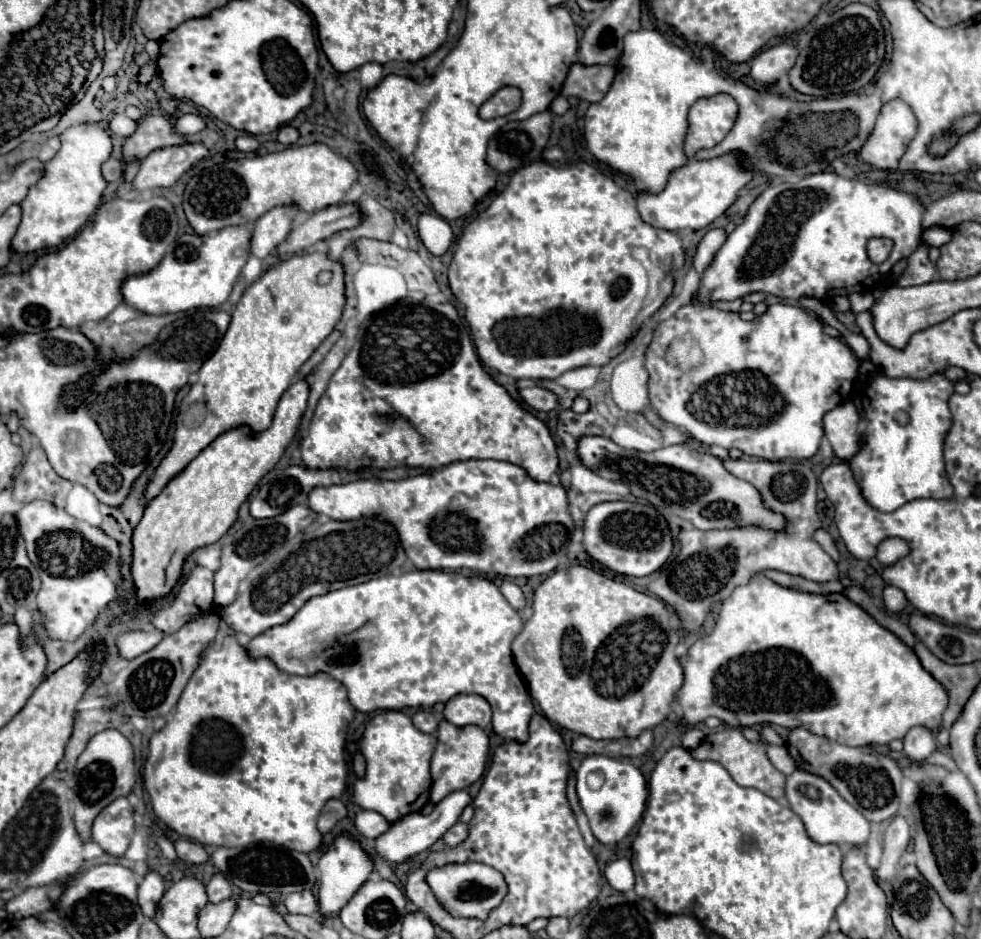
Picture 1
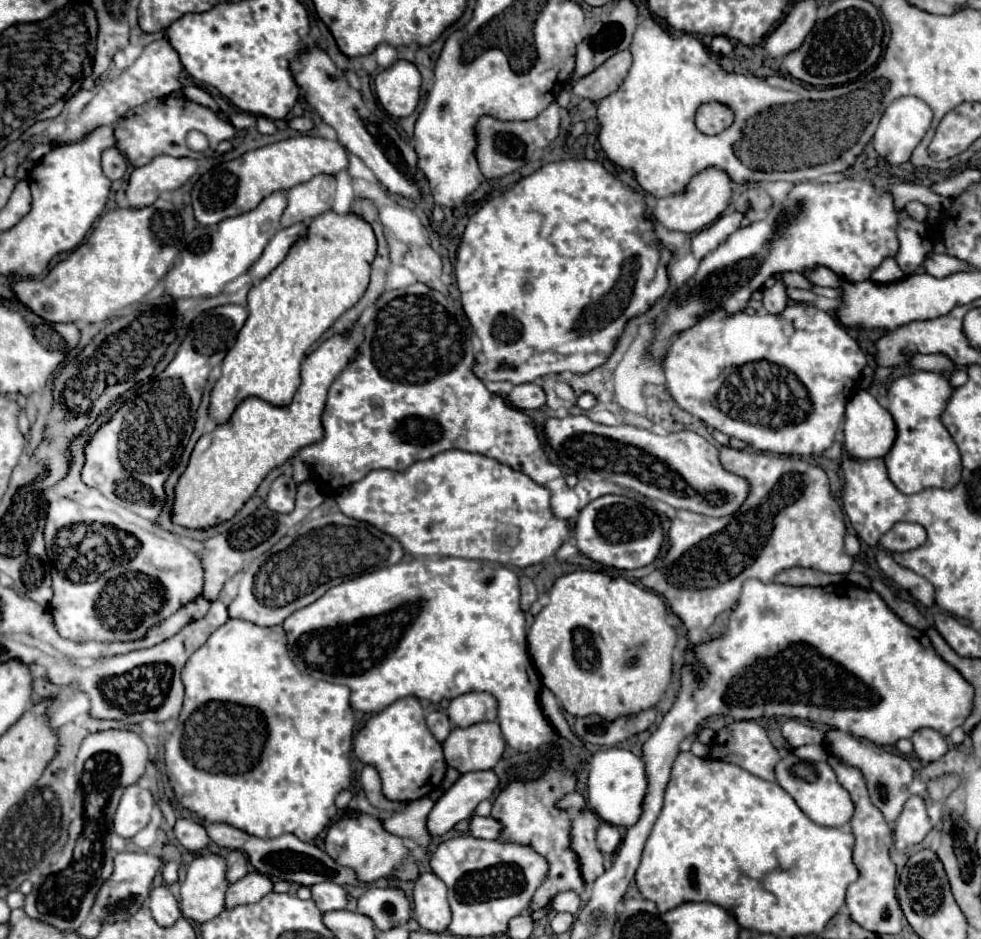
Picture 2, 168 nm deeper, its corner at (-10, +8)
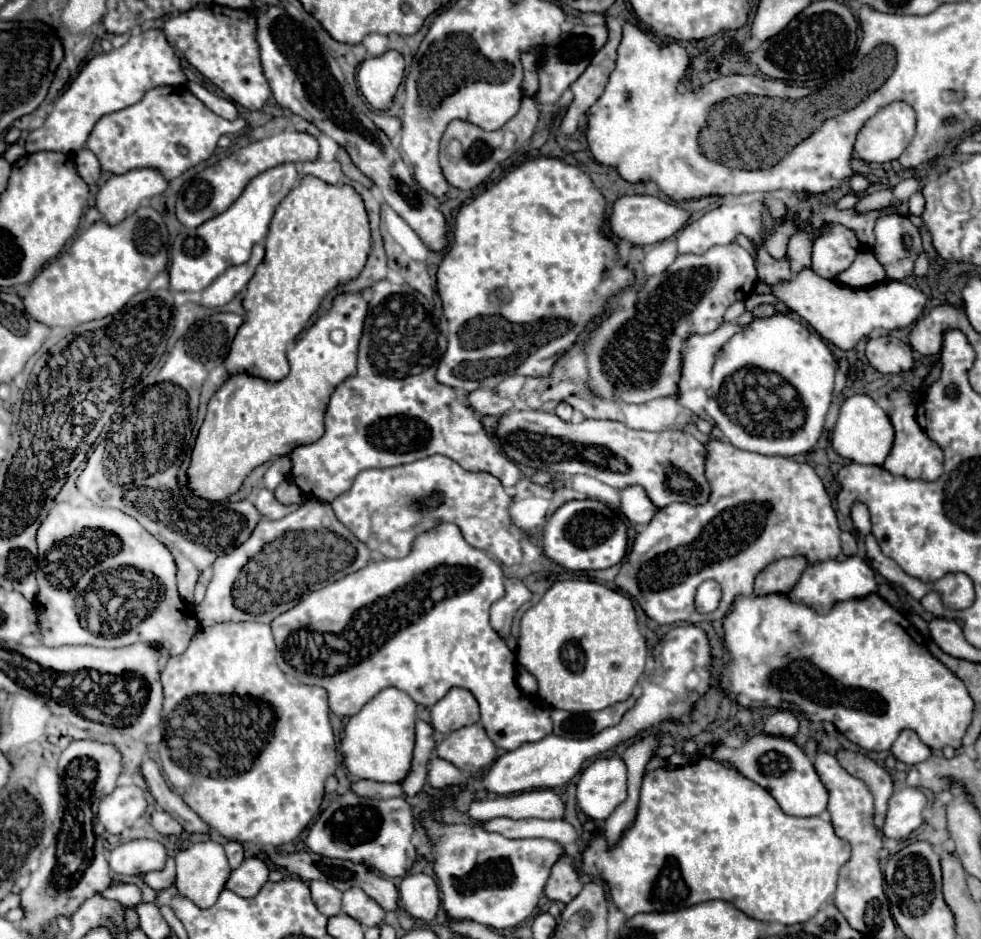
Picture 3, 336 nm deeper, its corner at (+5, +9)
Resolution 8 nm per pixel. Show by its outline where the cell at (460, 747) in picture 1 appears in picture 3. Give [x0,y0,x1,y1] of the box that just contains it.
[434,724,496,774]

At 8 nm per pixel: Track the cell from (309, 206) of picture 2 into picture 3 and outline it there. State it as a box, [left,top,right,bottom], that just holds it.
[298,160,342,184]

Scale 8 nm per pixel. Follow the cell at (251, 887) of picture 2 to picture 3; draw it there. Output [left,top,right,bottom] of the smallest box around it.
[226,858,270,898]

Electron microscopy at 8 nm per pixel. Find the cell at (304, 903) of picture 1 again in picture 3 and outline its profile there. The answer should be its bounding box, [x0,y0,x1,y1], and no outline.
[310,882,342,916]

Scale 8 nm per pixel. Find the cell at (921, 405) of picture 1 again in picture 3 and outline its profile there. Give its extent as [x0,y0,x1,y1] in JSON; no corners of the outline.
[884,388,944,482]

